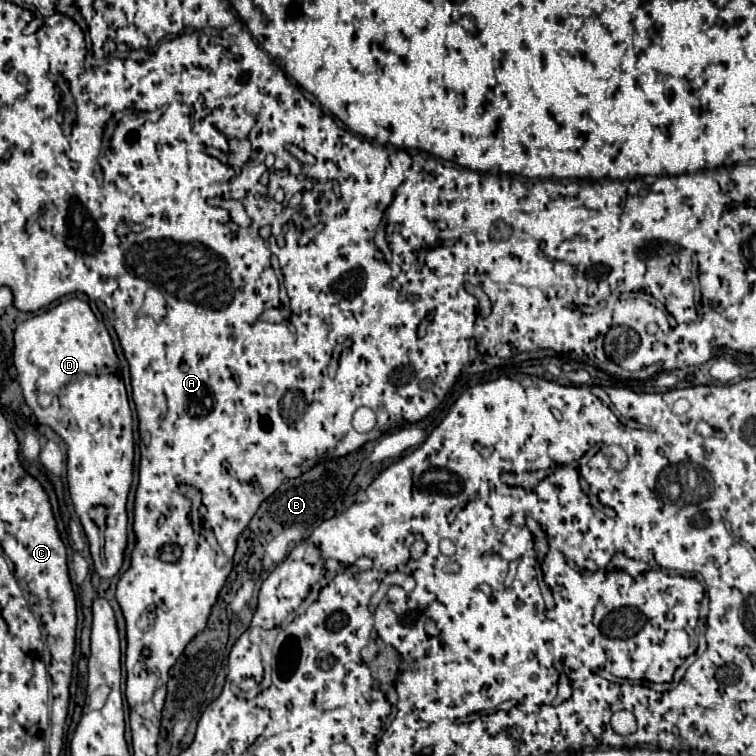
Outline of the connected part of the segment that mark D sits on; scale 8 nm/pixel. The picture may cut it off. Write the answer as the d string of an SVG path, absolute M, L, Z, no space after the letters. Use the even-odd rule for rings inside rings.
M69 298L55 308L21 322L15 330L15 350L13 362L19 372L19 386L23 390L27 406L33 410L41 424L51 426L61 440L67 444L67 484L75 506L75 512L83 524L89 538L93 572L99 580L113 578L123 564L123 550L127 546L127 512L125 502L133 482L133 428L131 428L131 408L125 392L125 384L117 374L117 354L113 350L111 336L101 320L95 318L89 304L79 298ZM41 392L55 392L53 404L41 408L37 396ZM103 506L107 514L105 542L101 546L99 528L89 518L89 508Z

